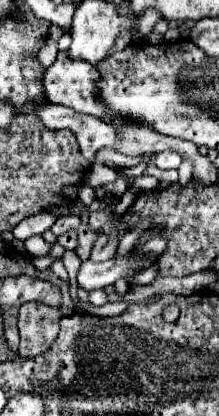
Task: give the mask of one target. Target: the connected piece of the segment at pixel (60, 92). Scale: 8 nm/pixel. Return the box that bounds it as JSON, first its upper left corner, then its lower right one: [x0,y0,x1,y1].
[43,51,115,119]

